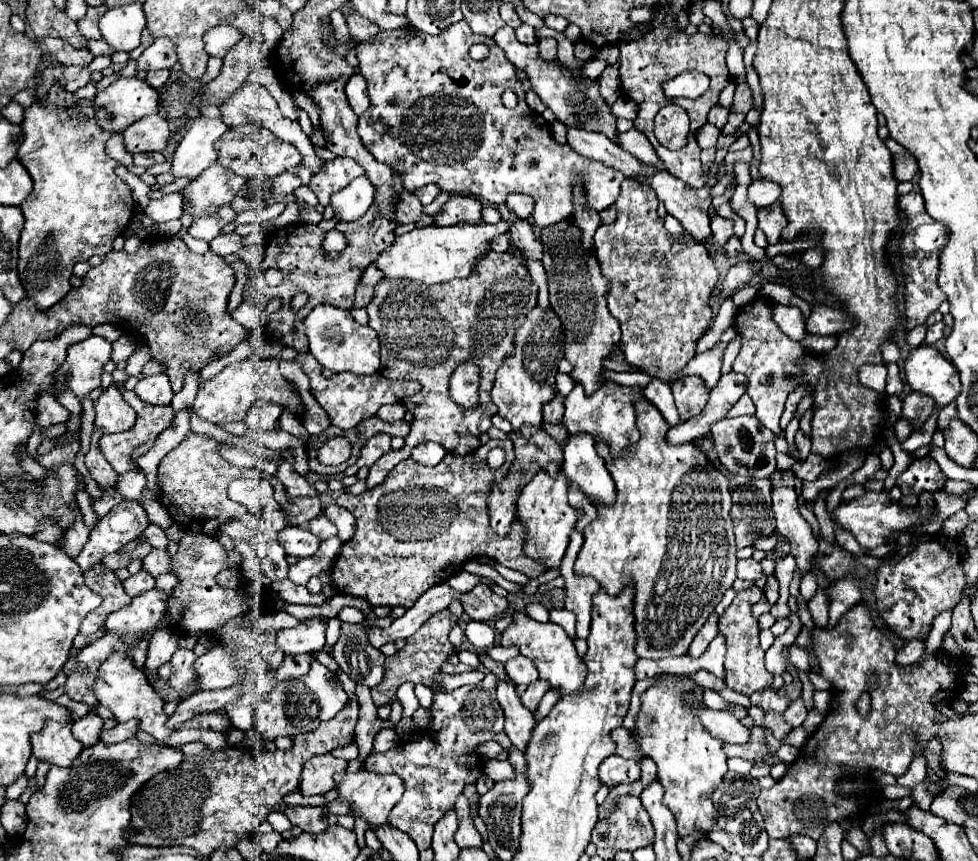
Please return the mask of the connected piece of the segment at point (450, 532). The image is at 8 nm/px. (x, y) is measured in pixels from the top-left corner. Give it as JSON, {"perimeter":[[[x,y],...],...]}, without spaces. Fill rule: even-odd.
{"perimeter":[[[490,440],[467,456],[445,454],[437,466],[423,466],[409,458],[397,464],[381,486],[365,494],[342,494],[337,504],[355,516],[355,534],[341,546],[329,570],[335,590],[365,598],[373,606],[411,608],[425,590],[445,582],[449,576],[461,572],[467,560],[477,558],[491,558],[529,578],[539,578],[547,568],[543,562],[523,554],[523,544],[527,542],[525,524],[515,518],[505,538],[489,526],[487,498],[493,486],[507,478],[513,460],[511,440]],[[497,446],[510,451],[509,457],[499,470],[489,470],[485,458]]]}

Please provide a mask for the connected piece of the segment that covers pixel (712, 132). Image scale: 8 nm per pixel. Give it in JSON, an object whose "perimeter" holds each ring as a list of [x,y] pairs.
{"perimeter":[[[705,124],[697,130],[697,138],[701,138],[701,148],[713,148],[719,138],[719,130],[713,124]]]}

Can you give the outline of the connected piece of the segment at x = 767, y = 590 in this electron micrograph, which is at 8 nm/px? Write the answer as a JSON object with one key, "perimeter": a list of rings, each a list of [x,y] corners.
{"perimeter":[[[774,574],[767,576],[767,583],[764,588],[764,595],[767,600],[778,600],[779,598],[779,583],[774,577]]]}

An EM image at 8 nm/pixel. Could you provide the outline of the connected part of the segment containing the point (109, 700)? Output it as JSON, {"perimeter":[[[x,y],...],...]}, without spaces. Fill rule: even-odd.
{"perimeter":[[[115,652],[113,656],[109,656],[107,662],[99,666],[99,674],[95,680],[95,696],[99,704],[107,706],[113,712],[117,722],[129,722],[131,718],[135,718],[139,722],[139,730],[151,734],[155,738],[155,744],[163,744],[171,736],[171,730],[165,726],[167,716],[163,712],[163,698],[149,686],[145,674],[135,668],[131,658],[127,658],[125,654]]]}

